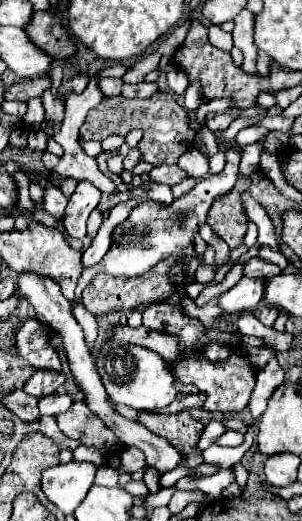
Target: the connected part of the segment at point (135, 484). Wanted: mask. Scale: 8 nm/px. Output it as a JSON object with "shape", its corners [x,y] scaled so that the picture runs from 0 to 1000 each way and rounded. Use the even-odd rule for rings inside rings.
{"shape":[[[434,919],[421,929],[407,933],[407,939],[440,952],[483,950],[493,946],[474,921]]]}

